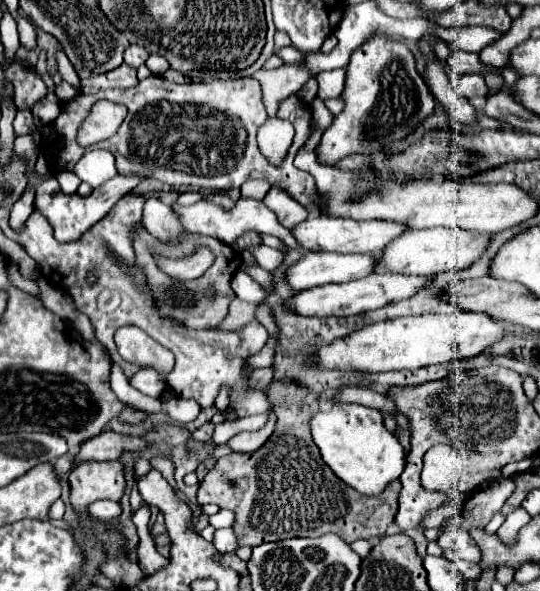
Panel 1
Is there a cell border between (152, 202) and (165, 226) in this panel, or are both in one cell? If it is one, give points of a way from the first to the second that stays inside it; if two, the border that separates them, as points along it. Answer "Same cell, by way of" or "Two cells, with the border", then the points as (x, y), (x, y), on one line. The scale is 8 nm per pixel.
Same cell, by way of (158, 215)

